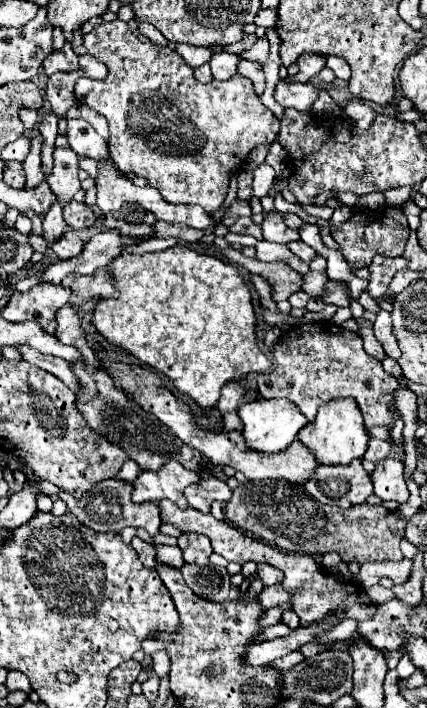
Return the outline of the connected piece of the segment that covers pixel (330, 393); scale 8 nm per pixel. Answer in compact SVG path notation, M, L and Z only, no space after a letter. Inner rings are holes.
M300 322L284 330L270 352L274 356L274 368L268 376L260 376L258 380L262 398L288 398L308 420L316 418L316 412L324 402L334 398L354 398L366 428L394 426L394 412L398 412L394 392L398 382L384 372L376 358L364 352L362 338L356 332L348 332L332 322Z

